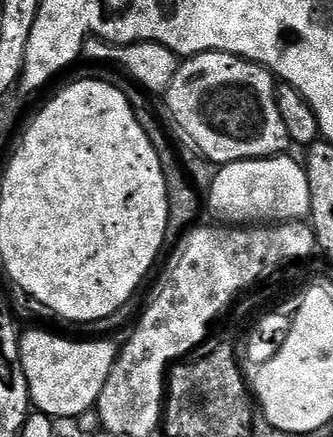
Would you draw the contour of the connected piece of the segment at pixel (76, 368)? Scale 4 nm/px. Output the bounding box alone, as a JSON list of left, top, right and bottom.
[20,331,118,421]

